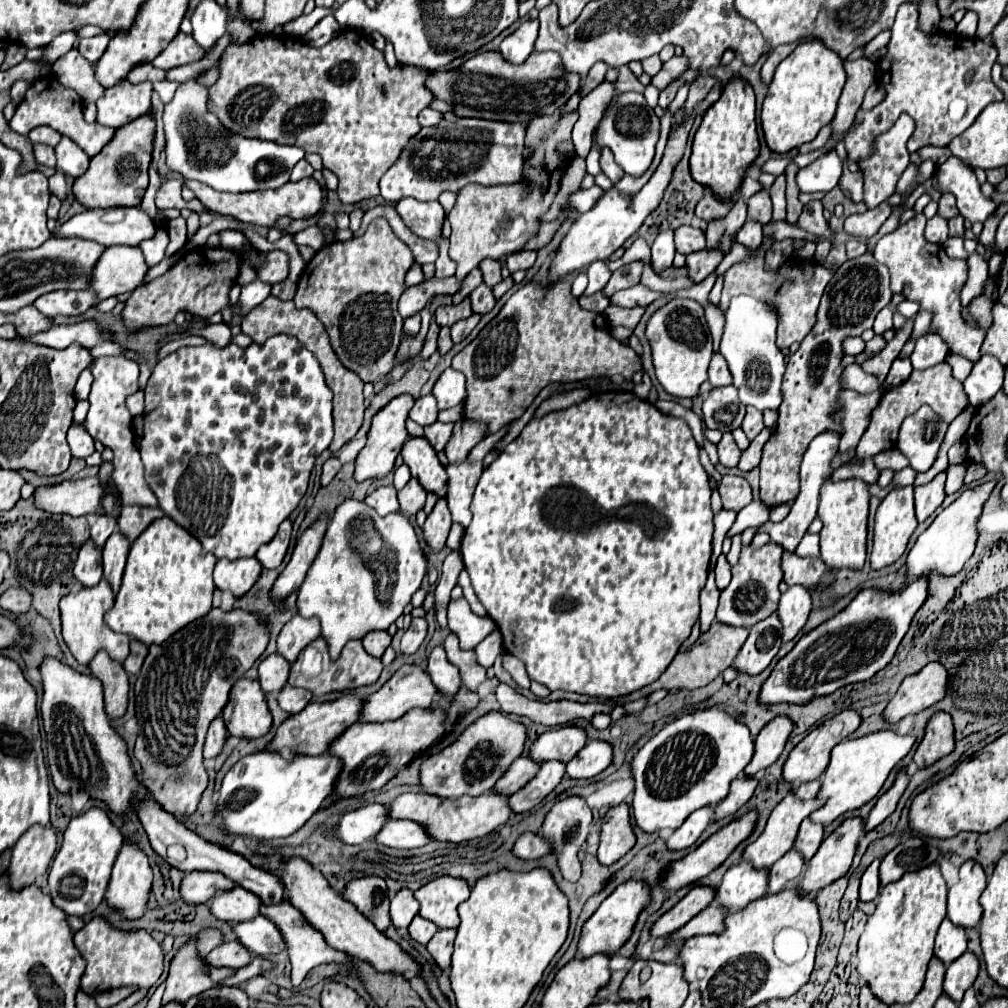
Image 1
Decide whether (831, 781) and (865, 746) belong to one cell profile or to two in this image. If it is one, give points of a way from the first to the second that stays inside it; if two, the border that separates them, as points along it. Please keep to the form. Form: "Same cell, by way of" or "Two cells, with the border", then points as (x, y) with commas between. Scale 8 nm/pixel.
Same cell, by way of (846, 760)

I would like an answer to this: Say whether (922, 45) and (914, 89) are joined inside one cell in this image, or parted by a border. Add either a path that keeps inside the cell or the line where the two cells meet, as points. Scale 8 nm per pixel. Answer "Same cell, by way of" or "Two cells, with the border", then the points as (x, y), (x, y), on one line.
Same cell, by way of (923, 68)

